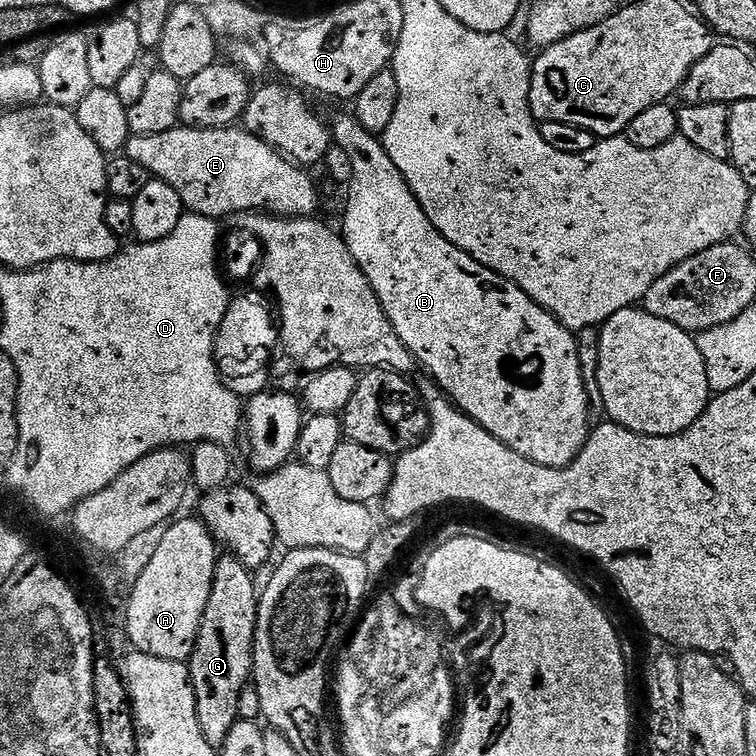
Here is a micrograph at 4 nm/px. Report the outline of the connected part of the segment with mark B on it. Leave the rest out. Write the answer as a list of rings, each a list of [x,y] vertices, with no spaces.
[[[355,115],[336,116],[330,120],[330,131],[335,147],[346,150],[350,157],[350,167],[354,170],[352,181],[346,185],[348,192],[348,205],[344,208],[344,228],[342,235],[354,262],[366,274],[386,318],[394,326],[398,338],[411,350],[413,357],[429,372],[431,379],[438,385],[441,393],[447,396],[461,412],[464,412],[475,424],[481,424],[498,442],[505,444],[510,450],[522,454],[530,462],[541,464],[547,468],[567,468],[576,455],[584,449],[590,435],[590,423],[588,424],[588,388],[584,385],[584,368],[580,365],[580,348],[576,345],[577,337],[572,329],[562,326],[545,308],[539,308],[535,302],[514,282],[510,282],[504,276],[500,276],[494,270],[482,266],[470,254],[458,250],[442,234],[438,234],[436,227],[426,218],[418,198],[410,190],[406,178],[390,162],[390,154],[386,154],[383,143],[373,133],[368,132],[356,120]]]

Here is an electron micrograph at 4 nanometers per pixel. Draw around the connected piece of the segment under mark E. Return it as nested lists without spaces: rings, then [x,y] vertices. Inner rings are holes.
[[[177,126],[162,134],[129,137],[125,155],[142,165],[151,177],[170,184],[181,198],[183,207],[193,215],[219,219],[220,216],[235,218],[240,212],[275,214],[285,218],[312,218],[320,196],[316,184],[307,176],[301,165],[281,156],[264,140],[240,126],[226,128],[191,128]]]

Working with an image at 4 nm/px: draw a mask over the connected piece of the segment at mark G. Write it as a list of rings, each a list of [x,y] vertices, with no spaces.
[[[224,554],[217,559],[214,582],[210,590],[210,602],[206,602],[204,617],[200,623],[200,633],[190,657],[198,726],[202,726],[202,738],[206,738],[206,742],[210,742],[210,746],[217,750],[223,747],[230,730],[240,720],[238,698],[242,698],[242,690],[249,687],[252,680],[252,651],[256,641],[256,605],[258,603],[258,584],[256,588],[252,576],[253,573],[237,556]]]

